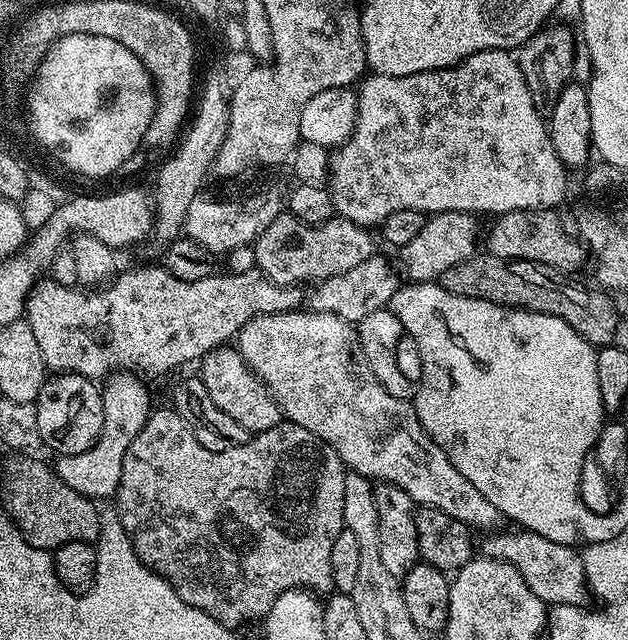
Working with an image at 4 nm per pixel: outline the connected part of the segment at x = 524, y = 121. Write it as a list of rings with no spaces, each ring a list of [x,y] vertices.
[[[480,51],[467,57],[462,63],[454,67],[444,67],[438,71],[420,71],[410,75],[375,75],[366,74],[356,88],[357,93],[357,120],[355,129],[346,143],[336,148],[335,154],[330,158],[327,178],[327,190],[333,199],[334,212],[340,218],[349,219],[352,223],[366,229],[376,228],[391,213],[398,209],[415,209],[426,213],[438,211],[467,211],[482,213],[493,211],[494,216],[505,211],[531,209],[560,208],[565,199],[565,190],[569,187],[570,172],[559,161],[555,149],[551,145],[551,137],[546,120],[542,112],[533,104],[531,89],[527,89],[527,81],[519,69],[516,58],[509,51]]]

